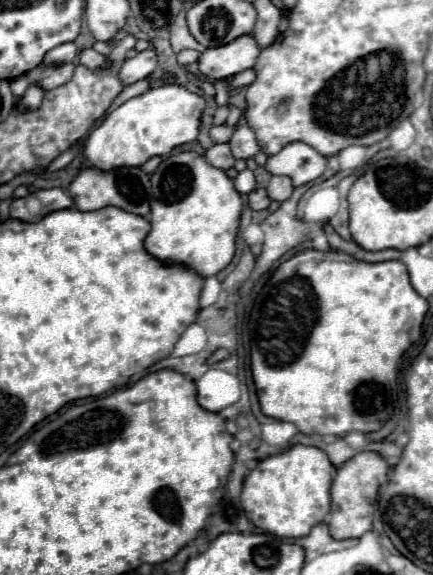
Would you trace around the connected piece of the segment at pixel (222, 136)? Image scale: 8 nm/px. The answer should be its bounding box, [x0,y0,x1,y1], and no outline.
[210,125,234,143]

